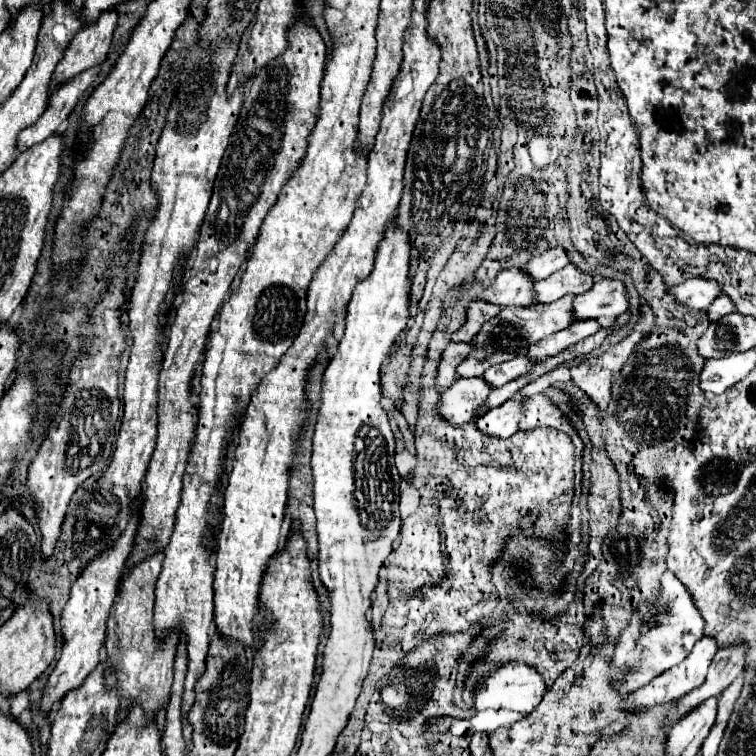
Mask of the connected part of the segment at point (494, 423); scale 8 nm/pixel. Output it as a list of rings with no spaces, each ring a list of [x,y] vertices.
[[[517,392],[505,404],[501,404],[501,406],[485,412],[481,418],[477,418],[479,430],[493,434],[493,436],[499,436],[499,438],[513,436],[517,432],[517,426],[519,426],[519,420],[521,420],[521,414],[523,414],[527,400],[529,398],[525,398],[523,394]]]

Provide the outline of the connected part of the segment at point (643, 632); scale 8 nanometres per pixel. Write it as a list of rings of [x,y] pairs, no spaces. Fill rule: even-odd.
[[[667,572],[661,578],[659,602],[653,608],[651,604],[641,602],[631,618],[629,628],[621,634],[621,640],[615,646],[611,660],[613,666],[619,670],[615,676],[619,692],[621,694],[635,692],[637,688],[651,682],[651,678],[679,664],[685,658],[685,654],[689,654],[689,650],[695,646],[695,642],[703,638],[703,630],[705,630],[705,620],[701,618],[697,606],[693,606],[693,594],[689,594],[689,590],[685,590],[685,586],[677,582],[675,574]],[[649,614],[655,614],[655,618],[649,618]],[[645,624],[651,626],[647,628]]]

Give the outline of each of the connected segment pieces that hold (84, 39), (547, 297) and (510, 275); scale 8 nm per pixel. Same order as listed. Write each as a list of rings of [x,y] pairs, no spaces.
[[[105,10],[97,22],[85,24],[65,50],[61,62],[53,72],[53,86],[71,80],[79,72],[103,62],[107,58],[113,32],[117,28],[119,14],[117,10]]]
[[[567,264],[559,272],[535,284],[537,302],[547,304],[547,302],[555,302],[565,294],[583,294],[593,286],[593,282],[595,278],[589,272],[579,270],[575,264]]]
[[[509,268],[495,278],[495,282],[483,292],[481,298],[501,308],[529,306],[533,304],[533,282],[535,280],[521,274],[521,268]]]

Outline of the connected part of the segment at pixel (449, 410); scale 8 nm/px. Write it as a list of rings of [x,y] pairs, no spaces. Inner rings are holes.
[[[459,378],[453,386],[443,390],[439,412],[451,424],[465,424],[477,418],[477,406],[489,398],[489,382],[485,378]]]

